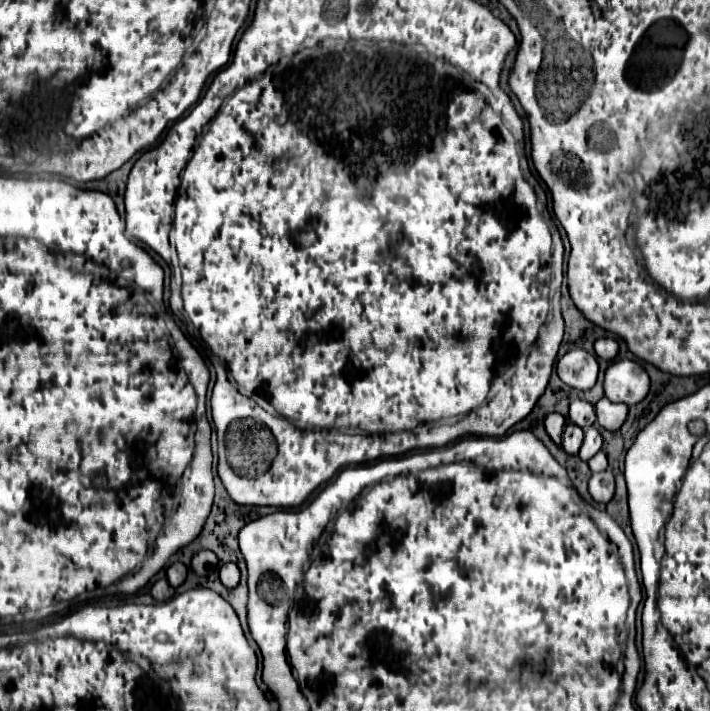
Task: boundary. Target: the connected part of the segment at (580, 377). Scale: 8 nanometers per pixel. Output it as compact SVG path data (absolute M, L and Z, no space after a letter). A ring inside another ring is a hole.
M574 347L558 359L558 377L574 389L588 391L596 383L598 361L586 349Z

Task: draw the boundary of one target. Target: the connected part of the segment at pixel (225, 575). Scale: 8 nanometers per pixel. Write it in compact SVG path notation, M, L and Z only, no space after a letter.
M224 563L220 567L220 581L224 587L228 589L234 589L240 581L240 571L238 571L238 565L236 563Z

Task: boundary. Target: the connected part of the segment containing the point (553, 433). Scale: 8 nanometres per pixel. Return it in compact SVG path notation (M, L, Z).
M548 413L548 415L546 415L546 431L548 431L550 439L552 439L556 445L560 445L564 425L566 425L566 417L564 417L564 415L560 415L560 413Z

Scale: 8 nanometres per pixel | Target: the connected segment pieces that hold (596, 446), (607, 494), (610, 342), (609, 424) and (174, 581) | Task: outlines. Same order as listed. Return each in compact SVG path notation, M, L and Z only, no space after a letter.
M588 427L586 429L586 435L584 435L584 441L582 441L582 447L580 447L580 459L588 461L592 455L596 455L602 447L602 435L598 433L598 429L594 427Z
M610 469L594 473L590 477L590 485L588 485L590 495L594 497L594 501L598 503L608 503L614 495L614 475Z
M600 337L594 343L594 349L596 349L598 357L612 361L616 357L616 353L618 353L618 341L614 337Z
M602 397L596 405L596 417L598 417L598 423L608 429L608 431L616 431L622 427L626 415L628 415L628 407L624 403L612 403L608 401L606 397Z
M176 561L176 563L172 563L168 569L166 569L166 577L168 577L168 581L170 581L170 585L172 587L178 587L184 579L186 579L186 565L184 563L180 563L180 561Z

